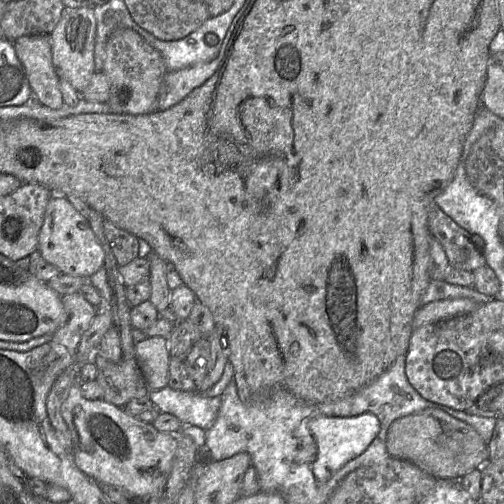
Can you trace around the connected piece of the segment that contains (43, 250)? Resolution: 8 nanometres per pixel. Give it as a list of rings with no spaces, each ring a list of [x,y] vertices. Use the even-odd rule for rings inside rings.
[[[54,194],[45,210],[39,232],[38,250],[43,259],[62,274],[90,278],[104,266],[104,250],[91,229],[89,221],[63,195]]]

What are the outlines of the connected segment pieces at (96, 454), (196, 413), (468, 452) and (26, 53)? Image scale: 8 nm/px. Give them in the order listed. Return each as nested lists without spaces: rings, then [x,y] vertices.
[[[80,373],[61,406],[67,425],[76,466],[98,484],[120,488],[131,497],[161,497],[172,468],[177,449],[174,433],[160,432],[123,408],[103,399],[87,400],[80,390]]]
[[[227,361],[219,380],[207,391],[180,391],[165,386],[149,391],[148,397],[161,413],[176,416],[183,425],[209,430],[218,416],[220,395],[233,378],[233,365]]]
[[[435,408],[394,420],[387,431],[386,449],[390,456],[411,462],[437,479],[461,479],[488,460],[488,444],[471,425]]]
[[[25,35],[12,42],[25,68],[34,99],[49,108],[61,108],[64,100],[52,60],[50,36]]]

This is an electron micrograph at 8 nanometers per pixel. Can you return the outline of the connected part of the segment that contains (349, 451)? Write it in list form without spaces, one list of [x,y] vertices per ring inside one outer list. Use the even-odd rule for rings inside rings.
[[[371,412],[351,417],[320,415],[310,421],[309,428],[317,443],[317,460],[321,466],[325,466],[333,475],[369,446],[379,432],[380,423],[378,417]]]

